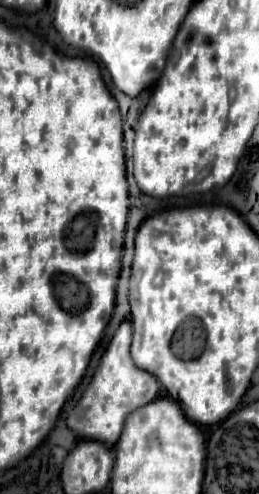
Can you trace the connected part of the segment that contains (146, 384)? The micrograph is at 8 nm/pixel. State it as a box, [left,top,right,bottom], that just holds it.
[66,320,160,446]

